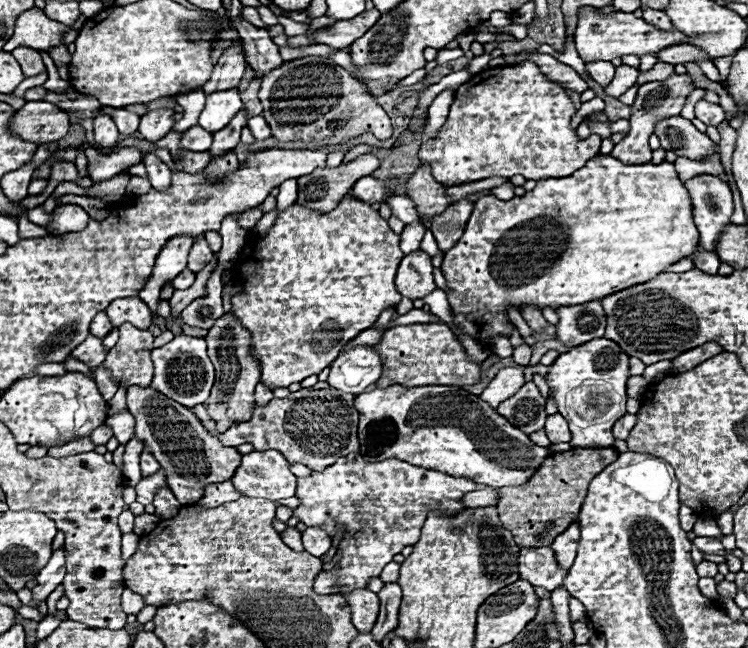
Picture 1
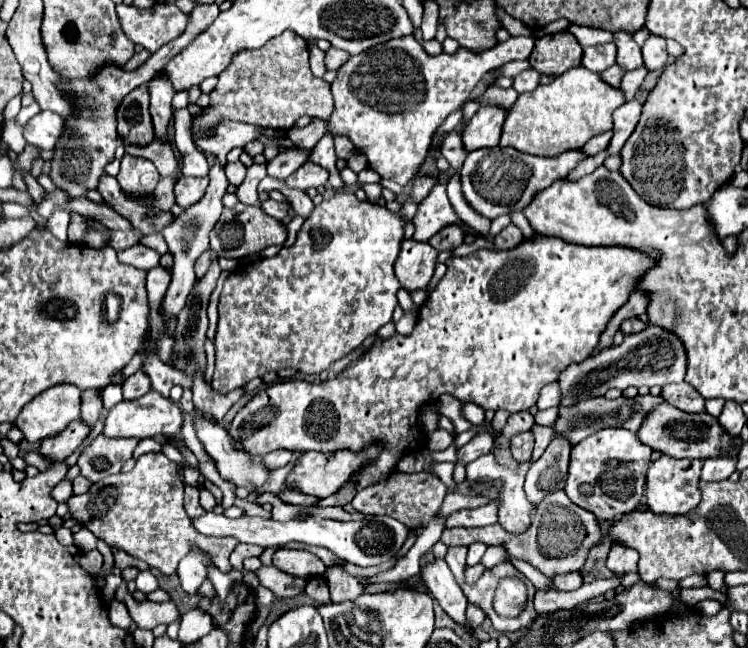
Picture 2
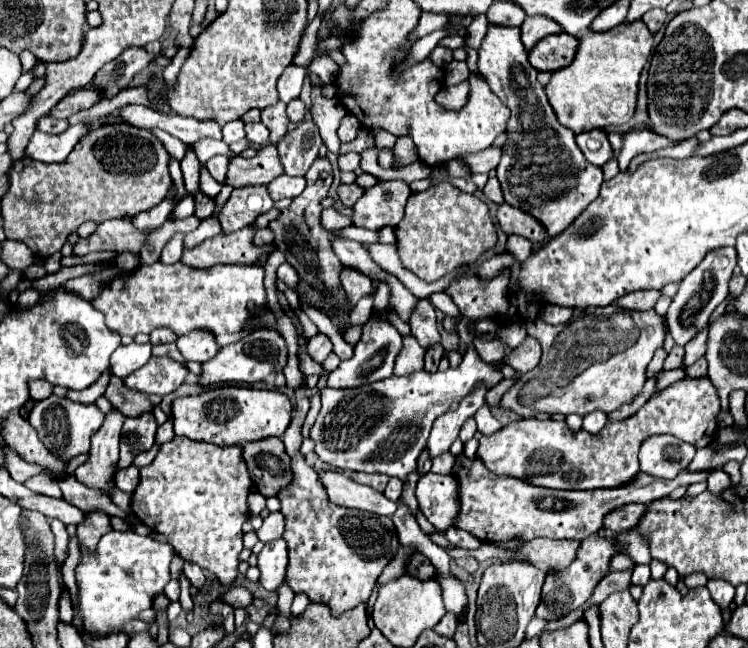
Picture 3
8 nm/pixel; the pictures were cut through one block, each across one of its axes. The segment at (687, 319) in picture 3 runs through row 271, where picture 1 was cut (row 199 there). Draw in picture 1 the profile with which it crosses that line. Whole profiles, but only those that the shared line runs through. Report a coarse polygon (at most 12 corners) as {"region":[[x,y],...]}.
{"region":[[710,174],[686,180],[702,250],[732,224],[732,190]]}

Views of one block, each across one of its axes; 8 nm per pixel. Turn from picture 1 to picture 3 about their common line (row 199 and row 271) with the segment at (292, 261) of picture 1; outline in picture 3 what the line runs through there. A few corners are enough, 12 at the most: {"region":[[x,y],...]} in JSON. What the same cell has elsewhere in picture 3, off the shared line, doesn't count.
{"region":[[344,268],[340,274],[342,288],[350,306],[372,292],[368,276]]}

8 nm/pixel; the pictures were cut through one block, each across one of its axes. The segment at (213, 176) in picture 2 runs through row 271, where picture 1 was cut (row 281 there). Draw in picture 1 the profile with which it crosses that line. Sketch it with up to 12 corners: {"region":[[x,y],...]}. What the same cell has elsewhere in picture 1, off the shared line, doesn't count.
{"region":[[184,270],[172,280],[176,290],[192,286],[196,274]]}

